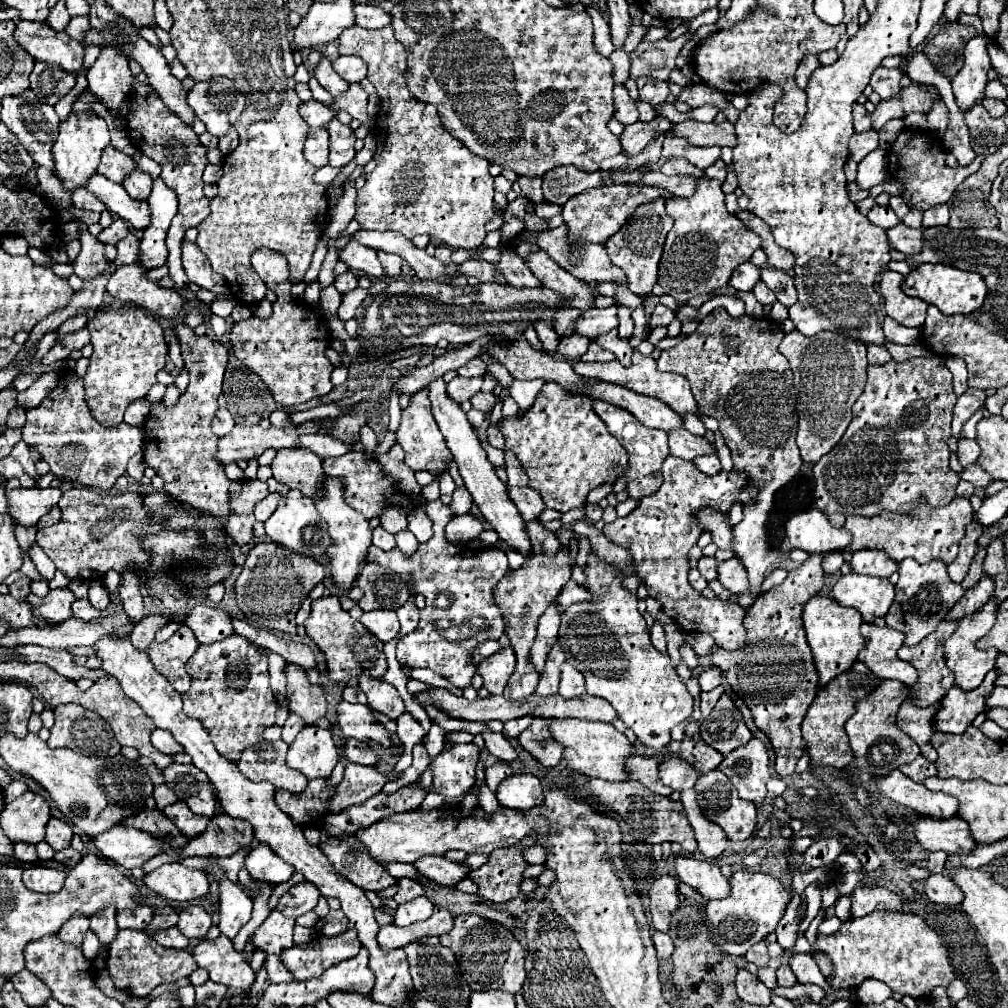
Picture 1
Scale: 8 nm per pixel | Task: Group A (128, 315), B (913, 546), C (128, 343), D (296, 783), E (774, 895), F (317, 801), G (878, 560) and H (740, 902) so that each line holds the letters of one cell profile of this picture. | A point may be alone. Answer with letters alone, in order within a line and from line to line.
A C
B
D
E H
F
G

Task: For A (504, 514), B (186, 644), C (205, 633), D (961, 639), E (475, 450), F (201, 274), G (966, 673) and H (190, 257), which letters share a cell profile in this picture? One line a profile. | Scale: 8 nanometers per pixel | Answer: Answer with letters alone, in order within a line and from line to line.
A E
B
C
D G
F H

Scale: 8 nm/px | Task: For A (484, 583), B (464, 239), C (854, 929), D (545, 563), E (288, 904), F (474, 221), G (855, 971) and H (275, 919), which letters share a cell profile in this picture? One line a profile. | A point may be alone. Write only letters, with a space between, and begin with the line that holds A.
A
B F
C G
D
E
H

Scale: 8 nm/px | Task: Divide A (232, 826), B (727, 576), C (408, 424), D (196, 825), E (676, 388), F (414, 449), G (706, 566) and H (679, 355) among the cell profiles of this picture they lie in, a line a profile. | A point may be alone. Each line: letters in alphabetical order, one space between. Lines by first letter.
A
B
C F
D
E
G
H

